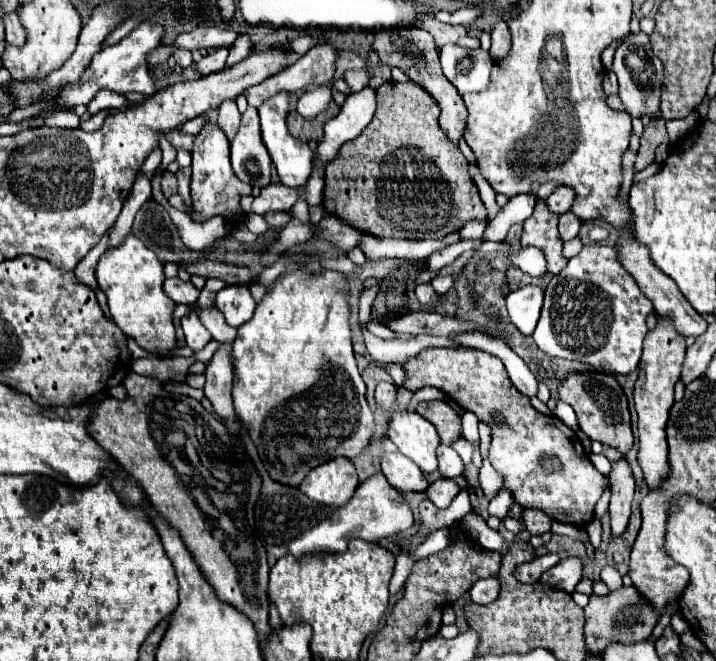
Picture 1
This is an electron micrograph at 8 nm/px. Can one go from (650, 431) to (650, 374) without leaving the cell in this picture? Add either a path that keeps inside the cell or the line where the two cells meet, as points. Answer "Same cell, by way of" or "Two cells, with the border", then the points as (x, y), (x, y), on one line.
Same cell, by way of (654, 423)

